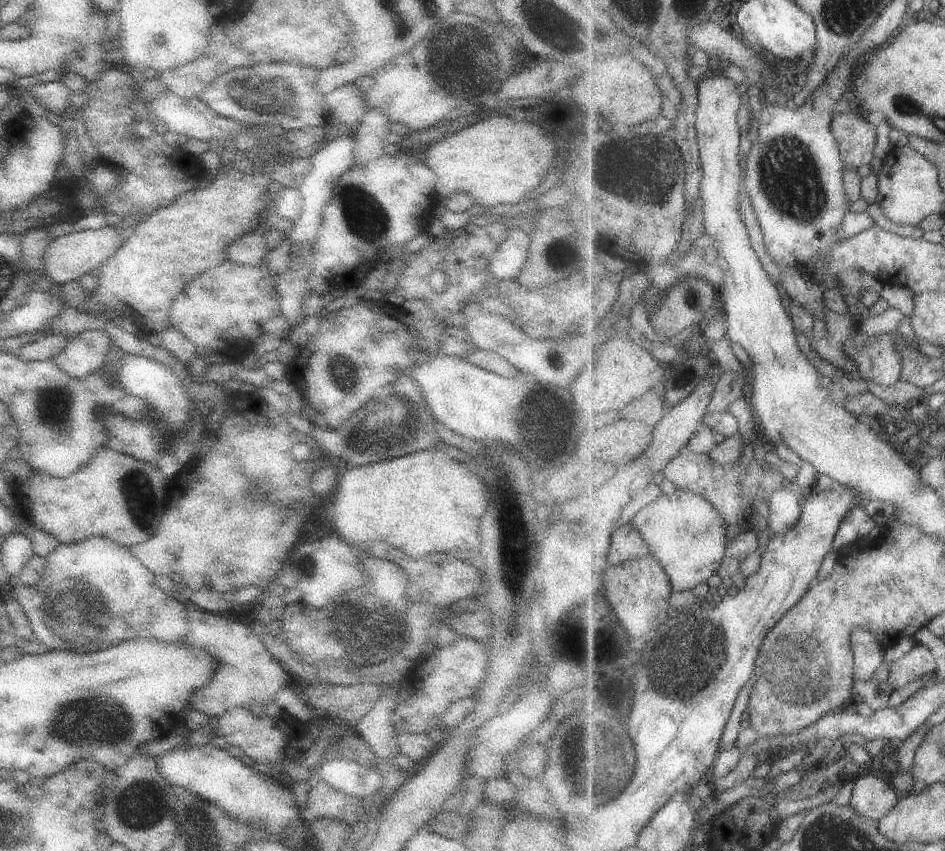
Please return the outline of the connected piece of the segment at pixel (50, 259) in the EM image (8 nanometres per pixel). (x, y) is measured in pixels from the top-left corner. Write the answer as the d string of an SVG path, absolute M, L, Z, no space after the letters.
M107 225L101 229L88 229L81 232L55 237L44 255L45 274L56 284L66 284L67 282L79 281L84 275L98 271L99 268L116 254L123 245L122 236L119 236L122 226L112 227Z

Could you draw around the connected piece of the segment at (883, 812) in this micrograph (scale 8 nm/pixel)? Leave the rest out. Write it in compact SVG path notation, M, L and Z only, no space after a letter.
M866 776L856 779L850 803L866 818L880 822L898 806L902 797L893 784L876 776Z

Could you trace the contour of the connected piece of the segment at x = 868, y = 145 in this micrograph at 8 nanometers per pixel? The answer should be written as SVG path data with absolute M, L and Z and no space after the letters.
M840 113L833 129L848 167L858 169L874 160L878 128L864 114Z

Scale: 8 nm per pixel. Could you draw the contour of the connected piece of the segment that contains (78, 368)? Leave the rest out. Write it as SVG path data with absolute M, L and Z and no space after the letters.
M88 329L68 340L65 349L54 359L65 373L83 379L100 367L108 367L108 352L115 342L104 329Z

